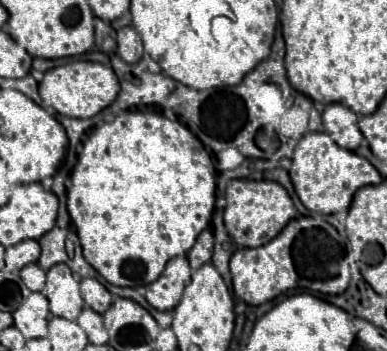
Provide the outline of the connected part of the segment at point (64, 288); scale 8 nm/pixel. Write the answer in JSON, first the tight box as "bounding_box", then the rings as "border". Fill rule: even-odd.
{"bounding_box":[43,263,83,321],"border":[[[65,263],[53,265],[47,271],[47,285],[43,293],[49,299],[51,313],[57,317],[65,317],[73,321],[77,313],[81,313],[83,309],[83,301],[79,295],[79,283]]]}

